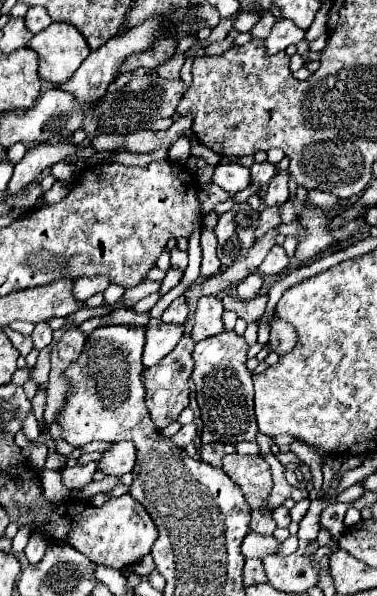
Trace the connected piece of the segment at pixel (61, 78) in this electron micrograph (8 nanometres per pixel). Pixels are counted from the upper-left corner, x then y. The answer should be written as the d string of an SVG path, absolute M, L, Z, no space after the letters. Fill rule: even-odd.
M51 22L43 32L35 34L27 48L37 52L39 76L53 86L67 82L91 52L73 24L59 22Z

